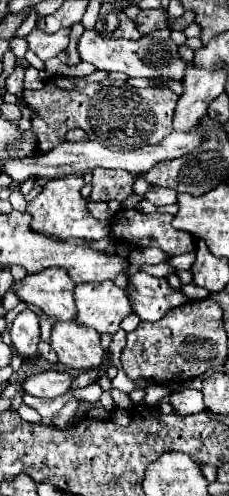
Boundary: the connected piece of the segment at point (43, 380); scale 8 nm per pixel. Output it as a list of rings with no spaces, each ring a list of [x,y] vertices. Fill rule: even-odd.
[[[41,371],[23,381],[23,389],[33,395],[33,397],[45,397],[53,399],[57,395],[63,395],[69,391],[71,385],[71,375],[69,373],[59,373],[59,371]]]

